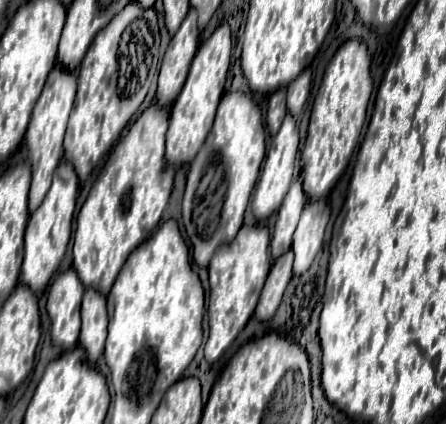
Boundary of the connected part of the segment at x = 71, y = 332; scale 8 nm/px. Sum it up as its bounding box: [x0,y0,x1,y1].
[46,269,84,351]

